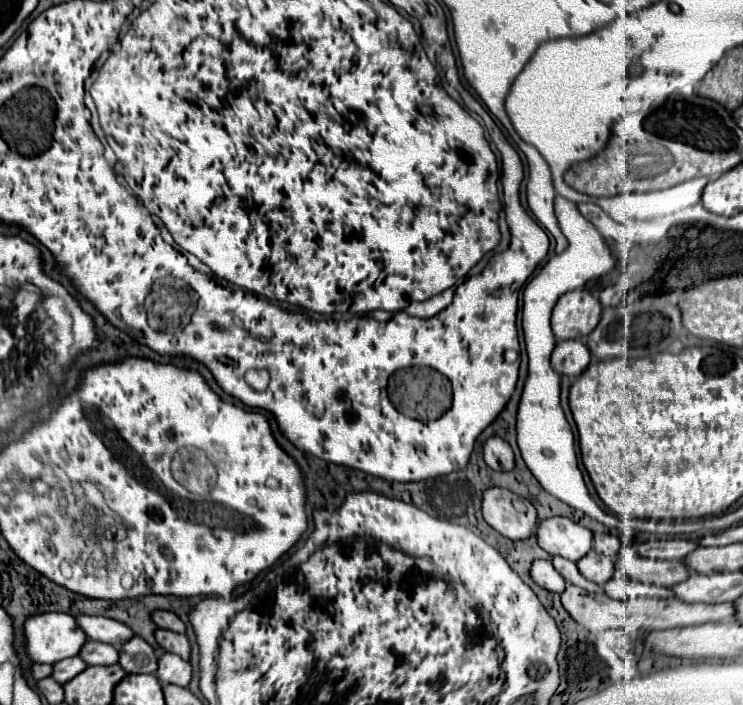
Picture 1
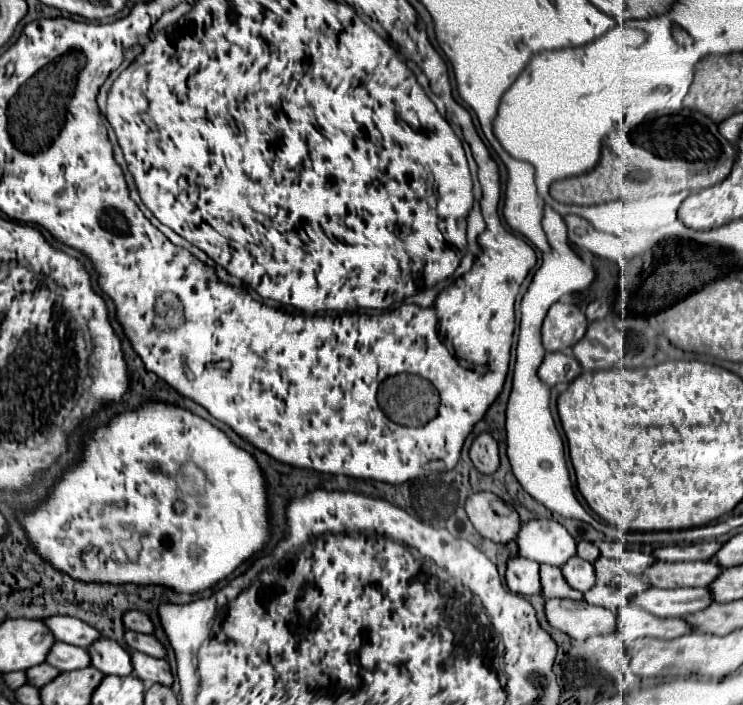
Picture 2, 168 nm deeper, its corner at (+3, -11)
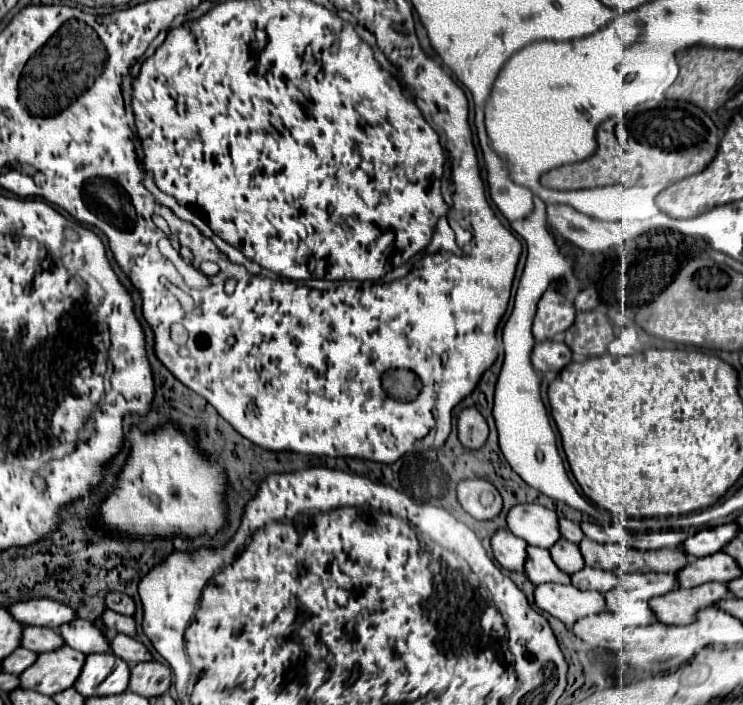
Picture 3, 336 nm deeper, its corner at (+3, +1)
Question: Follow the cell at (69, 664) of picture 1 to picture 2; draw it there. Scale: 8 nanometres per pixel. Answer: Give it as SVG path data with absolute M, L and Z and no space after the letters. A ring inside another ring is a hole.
M38 664L30 670L26 670L26 674L28 674L28 684L32 684L36 688L42 688L44 684L50 684L50 680L60 676L58 668L50 666L50 664Z

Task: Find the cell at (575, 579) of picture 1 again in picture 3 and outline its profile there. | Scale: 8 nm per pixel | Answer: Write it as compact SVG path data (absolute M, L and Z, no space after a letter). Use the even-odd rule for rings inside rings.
M528 546L528 556L524 564L524 574L532 584L544 584L544 582L558 582L558 584L570 584L570 576L562 572L552 560L550 552L544 548Z

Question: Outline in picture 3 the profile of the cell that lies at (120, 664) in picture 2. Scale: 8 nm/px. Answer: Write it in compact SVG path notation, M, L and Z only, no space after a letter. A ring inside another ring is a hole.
M76 618L72 624L62 624L62 628L58 628L58 634L62 636L66 646L70 646L78 652L84 652L84 654L110 650L110 644L108 644L104 632L98 630L88 620Z

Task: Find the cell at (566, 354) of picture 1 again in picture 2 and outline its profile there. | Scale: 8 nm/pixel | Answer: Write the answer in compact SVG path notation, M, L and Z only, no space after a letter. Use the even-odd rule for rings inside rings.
M550 352L540 364L538 376L548 386L556 386L556 384L570 384L580 372L582 368L574 356L566 356L562 352Z

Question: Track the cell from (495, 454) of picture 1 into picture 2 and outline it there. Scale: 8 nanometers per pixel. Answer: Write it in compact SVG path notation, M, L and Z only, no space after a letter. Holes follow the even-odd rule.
M480 434L470 446L470 458L482 474L494 474L500 466L498 444L490 434Z

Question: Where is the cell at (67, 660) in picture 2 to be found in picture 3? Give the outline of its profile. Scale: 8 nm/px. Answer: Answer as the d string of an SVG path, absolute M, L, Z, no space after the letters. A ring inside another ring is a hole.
M24 626L22 628L22 648L28 648L36 654L50 652L62 646L62 636L56 630L40 628L40 626Z

